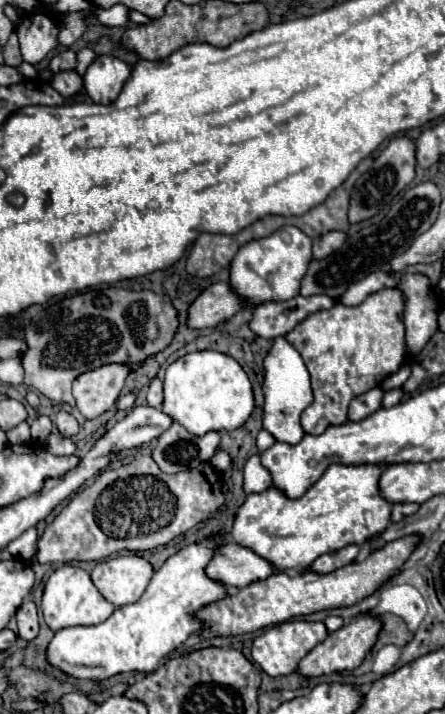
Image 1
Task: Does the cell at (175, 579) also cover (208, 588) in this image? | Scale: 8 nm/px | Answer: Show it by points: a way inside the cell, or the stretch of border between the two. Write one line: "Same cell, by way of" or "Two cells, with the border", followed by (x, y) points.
Same cell, by way of (192, 583)

